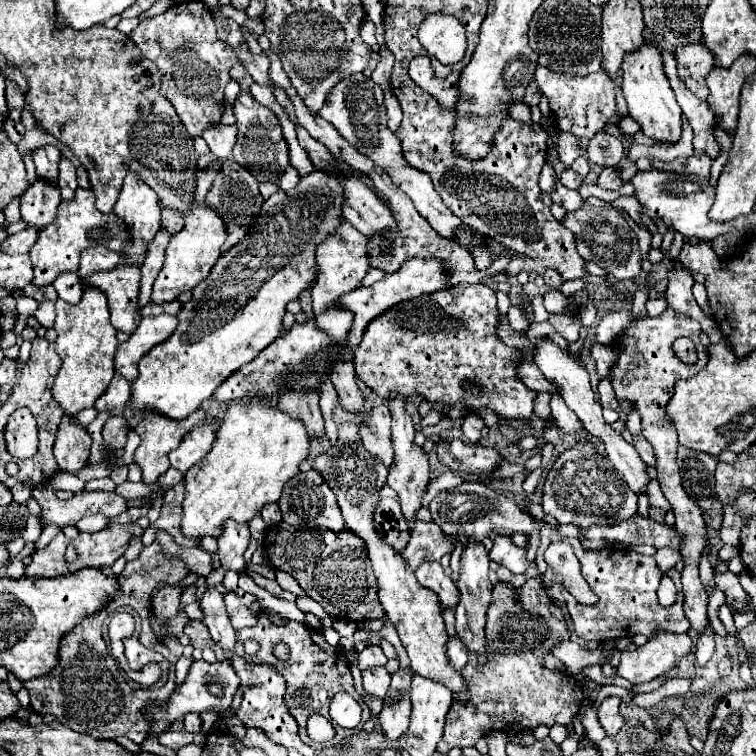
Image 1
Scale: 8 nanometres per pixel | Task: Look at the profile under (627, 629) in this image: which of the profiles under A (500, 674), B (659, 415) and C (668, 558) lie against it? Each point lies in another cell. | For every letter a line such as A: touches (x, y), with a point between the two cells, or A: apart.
A: touches (547, 594)
B: touches (683, 601)
C: touches (659, 567)

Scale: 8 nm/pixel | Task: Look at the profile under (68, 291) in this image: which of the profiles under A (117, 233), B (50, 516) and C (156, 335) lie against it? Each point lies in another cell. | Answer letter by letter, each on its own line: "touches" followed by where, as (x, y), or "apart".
A: touches (61, 273)
B: apart
C: apart

